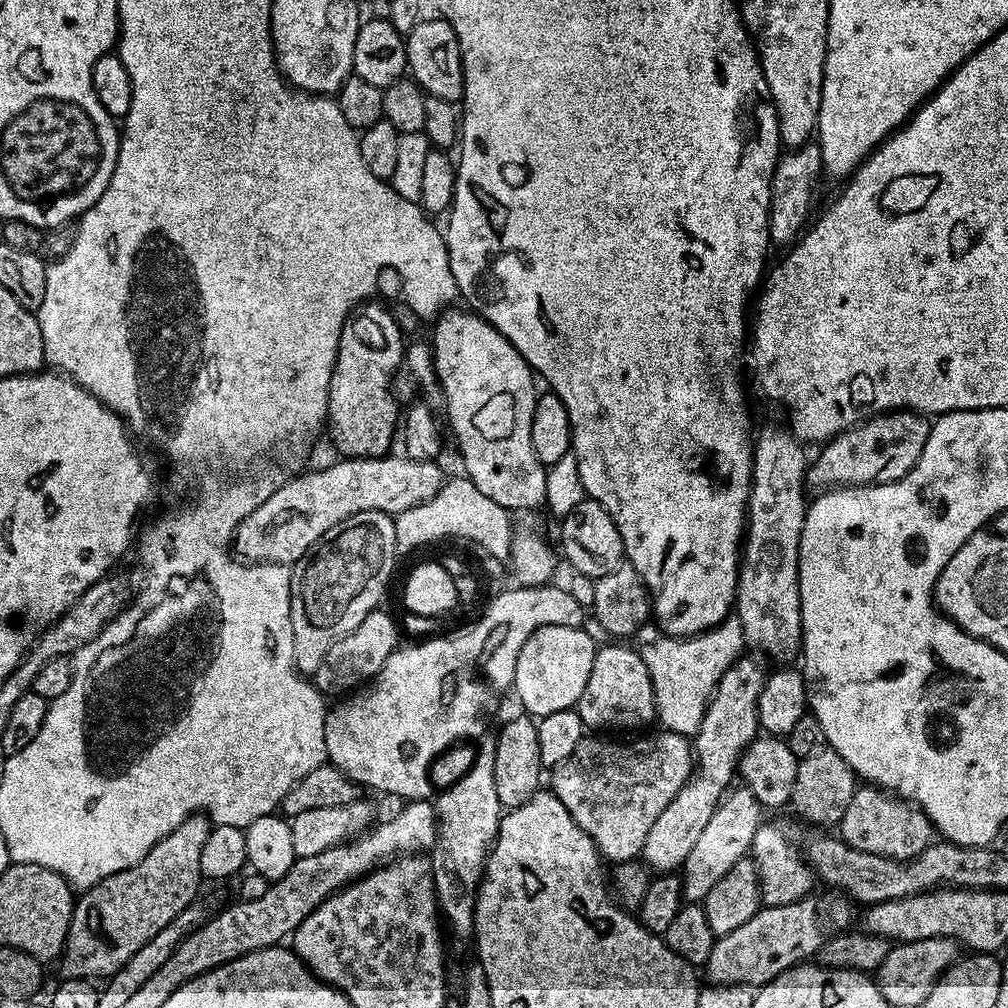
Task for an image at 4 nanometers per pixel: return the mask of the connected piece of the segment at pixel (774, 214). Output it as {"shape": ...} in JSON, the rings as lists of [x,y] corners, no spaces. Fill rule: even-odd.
{"shape":[[[809,142],[801,148],[785,151],[776,163],[770,186],[770,214],[768,215],[768,239],[780,250],[787,250],[804,235],[812,212],[812,195],[816,192],[816,183],[824,172],[824,163],[820,145]]]}

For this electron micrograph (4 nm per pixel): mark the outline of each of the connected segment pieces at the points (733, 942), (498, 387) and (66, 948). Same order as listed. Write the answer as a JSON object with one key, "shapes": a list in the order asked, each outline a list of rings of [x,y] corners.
{"shapes":[[[[828,890],[825,893],[825,896],[809,894],[803,900],[790,902],[790,906],[761,907],[754,918],[750,918],[750,922],[738,926],[738,930],[730,930],[730,934],[716,937],[716,945],[714,950],[710,950],[706,965],[708,976],[712,979],[709,981],[716,986],[763,986],[769,984],[775,976],[781,976],[786,969],[811,961],[825,940],[845,931],[851,925],[848,923],[852,920],[853,905],[835,891]]],[[[460,306],[449,307],[436,317],[434,327],[436,329],[432,332],[430,343],[436,363],[436,376],[444,392],[448,424],[456,435],[467,479],[472,480],[474,486],[486,494],[486,498],[498,502],[498,506],[503,508],[515,510],[541,507],[547,498],[547,471],[543,462],[534,454],[534,446],[530,442],[530,426],[538,395],[532,367],[498,329],[471,310]]],[[[197,814],[186,818],[178,830],[166,834],[142,862],[130,866],[130,870],[122,870],[118,874],[110,874],[102,882],[98,882],[94,887],[87,889],[84,896],[75,901],[72,910],[72,920],[68,924],[68,934],[64,937],[62,945],[62,959],[59,961],[63,975],[68,978],[107,978],[112,976],[126,963],[130,954],[137,950],[142,950],[162,926],[170,926],[186,906],[190,906],[192,901],[197,899],[196,892],[202,885],[200,867],[202,866],[202,845],[206,843],[206,838],[210,834],[213,823],[203,814]]]]}

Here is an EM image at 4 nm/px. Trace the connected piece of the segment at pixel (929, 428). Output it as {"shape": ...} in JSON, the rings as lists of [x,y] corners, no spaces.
{"shape":[[[881,412],[879,416],[833,436],[821,447],[824,449],[809,463],[807,487],[831,490],[837,486],[889,484],[900,480],[916,465],[918,458],[922,458],[926,438],[933,430],[933,425],[919,412]]]}

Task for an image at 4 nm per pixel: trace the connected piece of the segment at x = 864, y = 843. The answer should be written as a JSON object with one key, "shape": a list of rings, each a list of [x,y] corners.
{"shape":[[[875,786],[857,787],[850,798],[850,806],[846,806],[846,814],[840,819],[838,836],[854,850],[878,854],[890,860],[916,860],[922,850],[934,843],[934,829],[924,811]]]}

